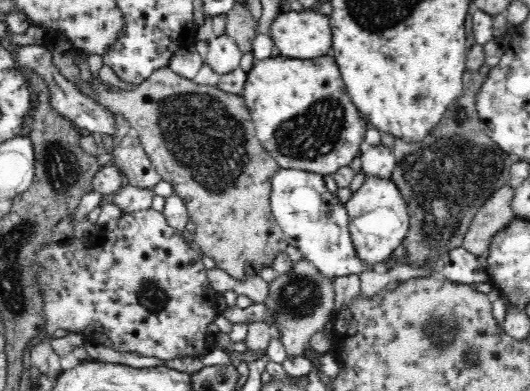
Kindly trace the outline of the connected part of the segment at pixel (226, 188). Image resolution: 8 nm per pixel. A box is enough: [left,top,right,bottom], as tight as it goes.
[76,67,289,281]

